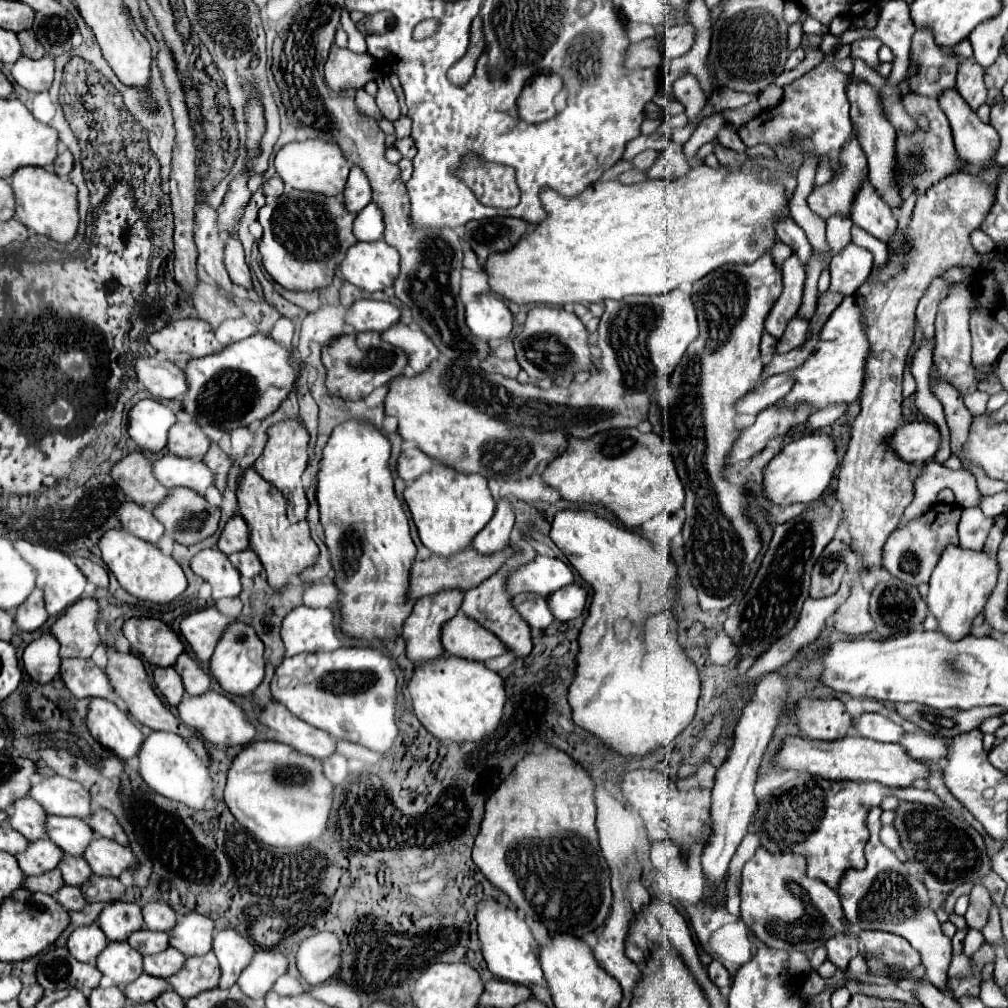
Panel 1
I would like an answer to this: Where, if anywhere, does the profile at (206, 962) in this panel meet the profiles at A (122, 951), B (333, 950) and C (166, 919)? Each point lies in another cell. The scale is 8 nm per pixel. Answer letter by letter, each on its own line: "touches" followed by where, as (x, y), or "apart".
A: apart
B: apart
C: apart

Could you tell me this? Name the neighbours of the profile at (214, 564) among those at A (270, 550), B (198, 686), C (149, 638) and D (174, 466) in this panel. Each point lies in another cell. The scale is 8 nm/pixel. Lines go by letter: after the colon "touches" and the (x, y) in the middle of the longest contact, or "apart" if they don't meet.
A: apart
B: apart
C: apart
D: apart

